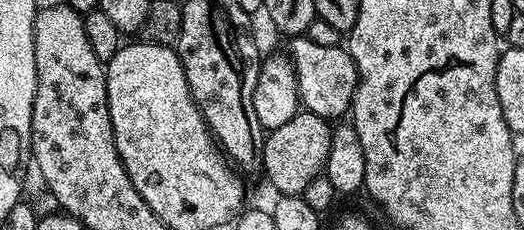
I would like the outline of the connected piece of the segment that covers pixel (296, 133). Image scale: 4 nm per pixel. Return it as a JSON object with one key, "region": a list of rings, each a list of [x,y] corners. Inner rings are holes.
{"region":[[[305,109],[290,116],[286,124],[267,131],[262,171],[268,177],[269,184],[277,190],[275,193],[280,196],[303,195],[306,184],[323,175],[324,165],[330,156],[331,143],[332,126],[329,119]]]}

